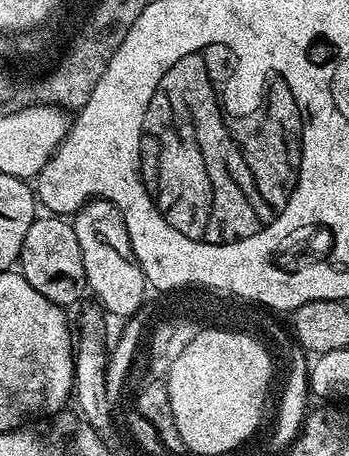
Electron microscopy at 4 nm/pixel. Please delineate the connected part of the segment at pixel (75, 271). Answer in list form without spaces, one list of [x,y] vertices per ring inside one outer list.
[[[59,215],[36,216],[29,231],[25,231],[25,243],[19,252],[17,269],[29,287],[41,291],[45,299],[64,307],[78,306],[84,300],[83,292],[86,294],[89,289],[81,243],[77,243],[74,224]]]

